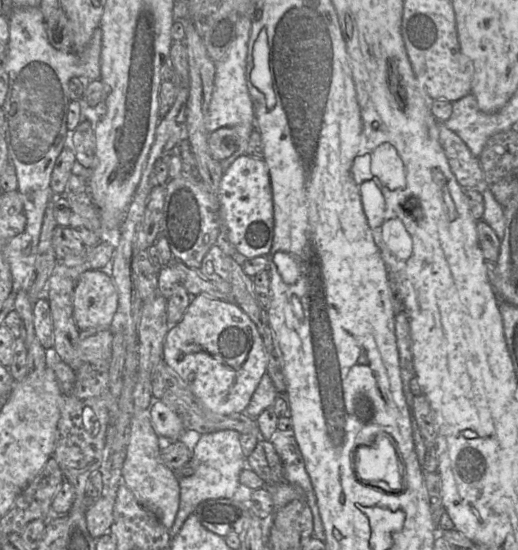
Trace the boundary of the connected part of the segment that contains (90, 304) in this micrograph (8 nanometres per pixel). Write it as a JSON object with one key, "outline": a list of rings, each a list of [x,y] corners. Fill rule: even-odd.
{"outline":[[[101,269],[82,273],[73,292],[73,318],[78,329],[109,328],[118,309],[112,277]]]}

